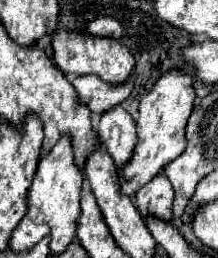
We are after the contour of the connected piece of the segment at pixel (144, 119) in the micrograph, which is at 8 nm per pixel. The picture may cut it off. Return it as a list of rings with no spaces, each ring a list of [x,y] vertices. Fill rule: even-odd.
[[[176,68],[162,74],[158,82],[152,86],[152,90],[146,96],[142,96],[140,116],[136,120],[138,144],[132,160],[120,170],[122,194],[132,198],[138,192],[138,188],[150,182],[166,164],[170,164],[176,156],[182,154],[182,150],[186,148],[186,122],[192,114],[194,98],[196,92],[192,86],[192,76]]]

